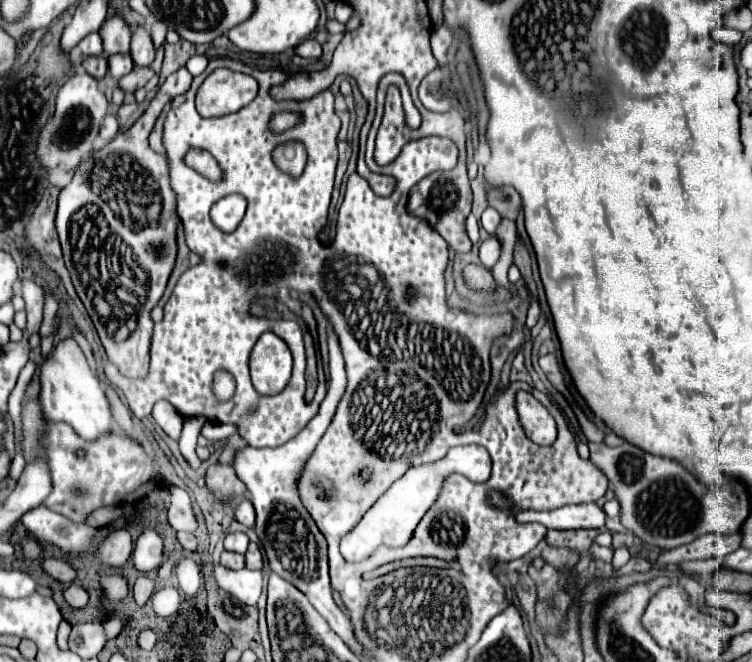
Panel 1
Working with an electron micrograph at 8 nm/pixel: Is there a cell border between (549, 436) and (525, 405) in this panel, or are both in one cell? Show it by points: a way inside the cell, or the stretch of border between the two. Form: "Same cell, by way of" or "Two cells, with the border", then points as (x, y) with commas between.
Same cell, by way of (535, 422)

